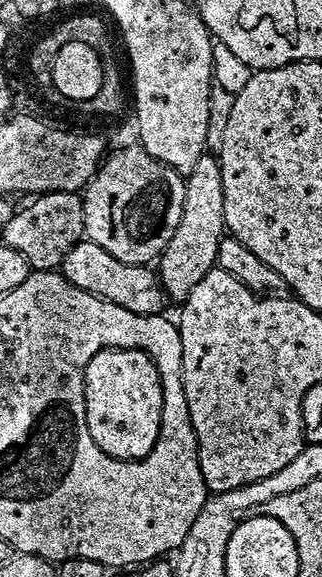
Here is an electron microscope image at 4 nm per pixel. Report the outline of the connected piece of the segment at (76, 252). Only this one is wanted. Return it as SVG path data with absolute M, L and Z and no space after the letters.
M80 240L73 248L69 248L61 273L65 280L69 280L69 284L101 300L109 300L109 304L121 304L121 308L129 308L129 312L158 314L164 309L165 295L158 273L150 265L125 264L117 260L117 256L109 256L101 244Z

